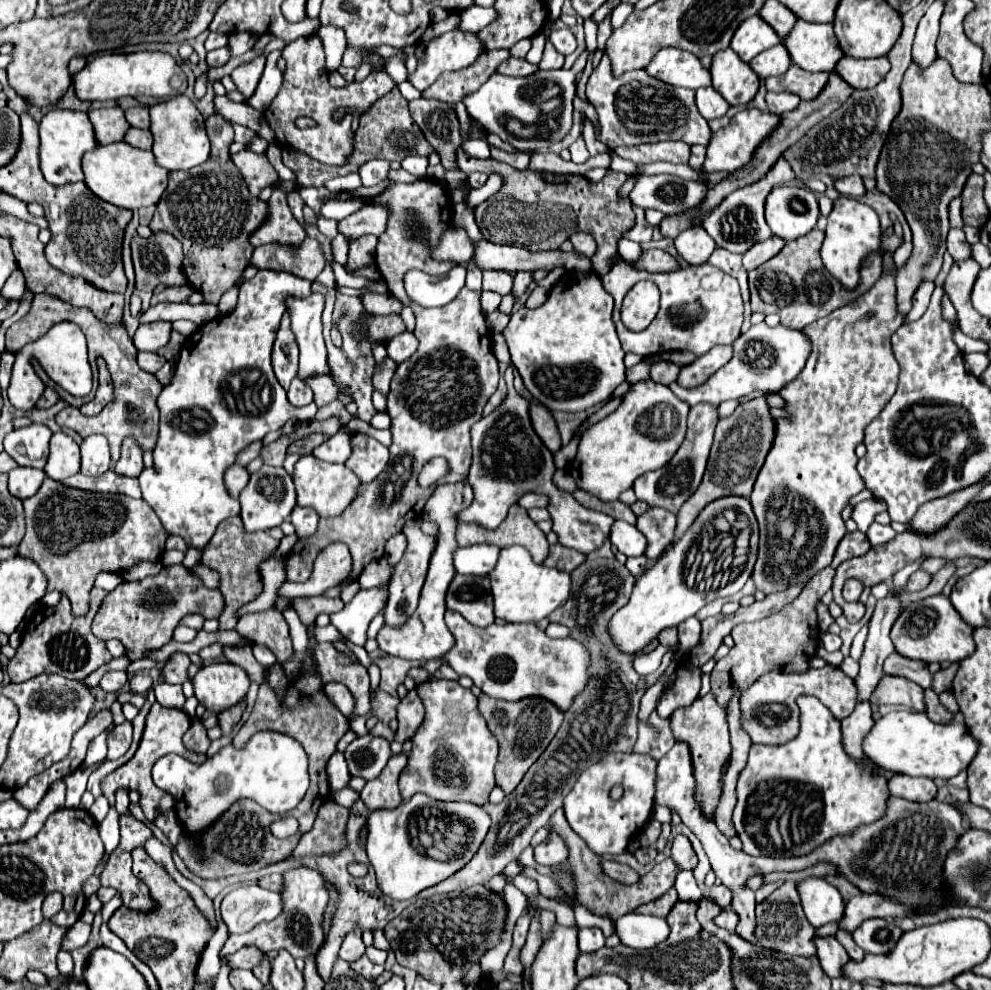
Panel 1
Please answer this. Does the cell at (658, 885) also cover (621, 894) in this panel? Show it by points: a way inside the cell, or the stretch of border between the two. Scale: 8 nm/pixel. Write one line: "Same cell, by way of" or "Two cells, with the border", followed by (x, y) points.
Same cell, by way of (640, 892)

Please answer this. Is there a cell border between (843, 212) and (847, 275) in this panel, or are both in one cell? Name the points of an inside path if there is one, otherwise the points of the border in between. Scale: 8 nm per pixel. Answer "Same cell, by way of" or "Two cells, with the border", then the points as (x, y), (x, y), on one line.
Same cell, by way of (857, 235), (840, 272)

